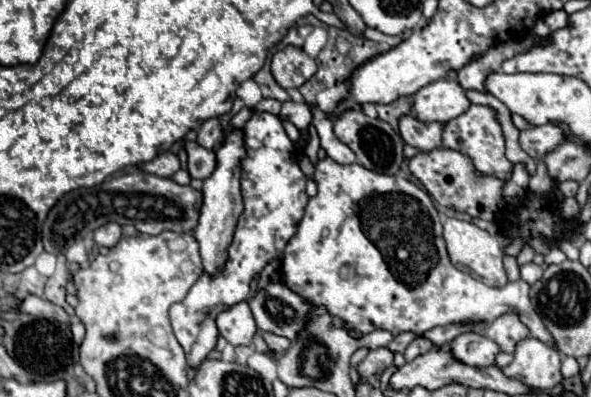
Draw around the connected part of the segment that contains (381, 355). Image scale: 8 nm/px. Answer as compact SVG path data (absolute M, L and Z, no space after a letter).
M386 347L380 349L372 349L368 353L368 357L358 365L358 373L362 377L370 377L370 375L380 375L384 369L394 365L394 353Z

